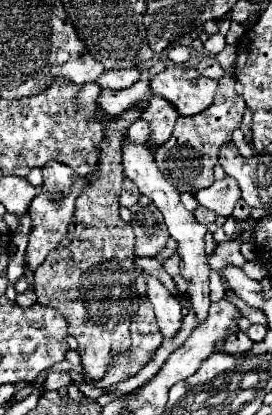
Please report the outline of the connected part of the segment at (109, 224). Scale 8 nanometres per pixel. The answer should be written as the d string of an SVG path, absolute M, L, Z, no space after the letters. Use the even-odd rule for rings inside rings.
M143 103L135 109L127 109L123 117L115 117L115 129L111 129L111 133L107 133L107 137L97 145L101 151L97 163L99 177L79 193L67 237L35 271L33 291L37 293L37 301L65 315L69 335L79 343L77 353L81 357L81 365L95 381L103 377L117 353L129 349L129 325L131 317L135 317L135 309L139 307L135 289L137 269L133 263L133 229L119 217L119 193L125 179L119 149L123 147L123 133L139 119L145 107L147 105Z

